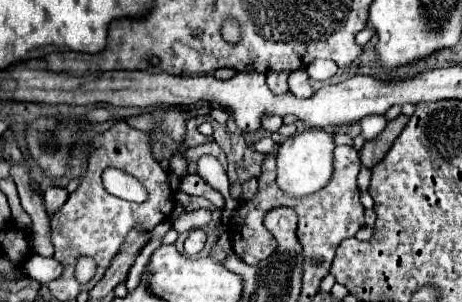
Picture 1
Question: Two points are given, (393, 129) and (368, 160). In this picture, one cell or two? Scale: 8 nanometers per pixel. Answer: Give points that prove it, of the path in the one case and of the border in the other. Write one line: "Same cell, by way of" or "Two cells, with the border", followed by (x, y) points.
Same cell, by way of (372, 159)

